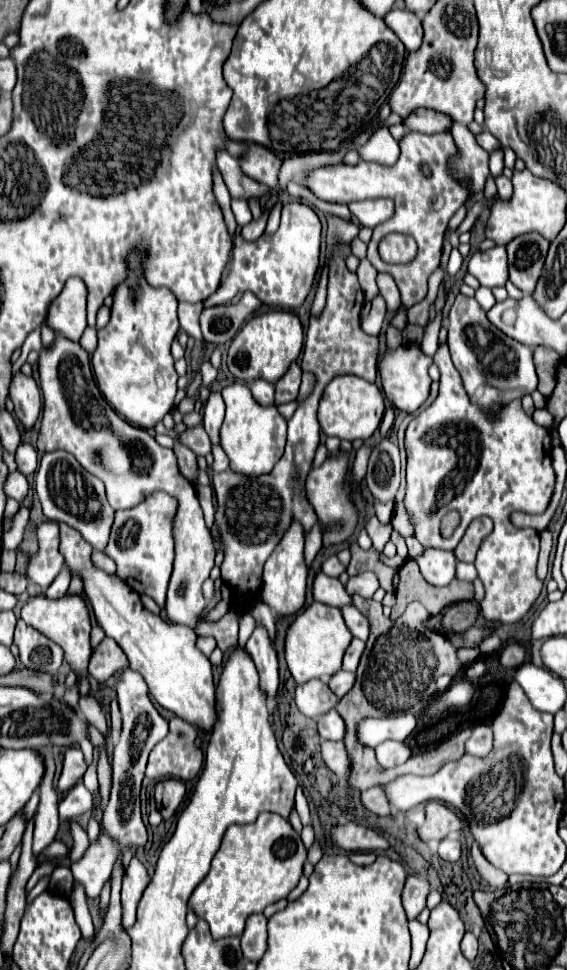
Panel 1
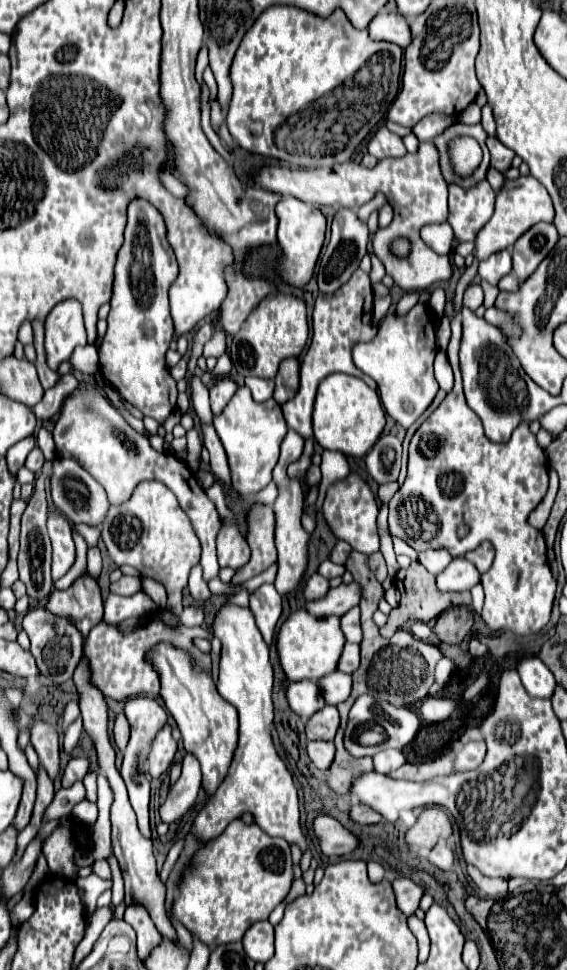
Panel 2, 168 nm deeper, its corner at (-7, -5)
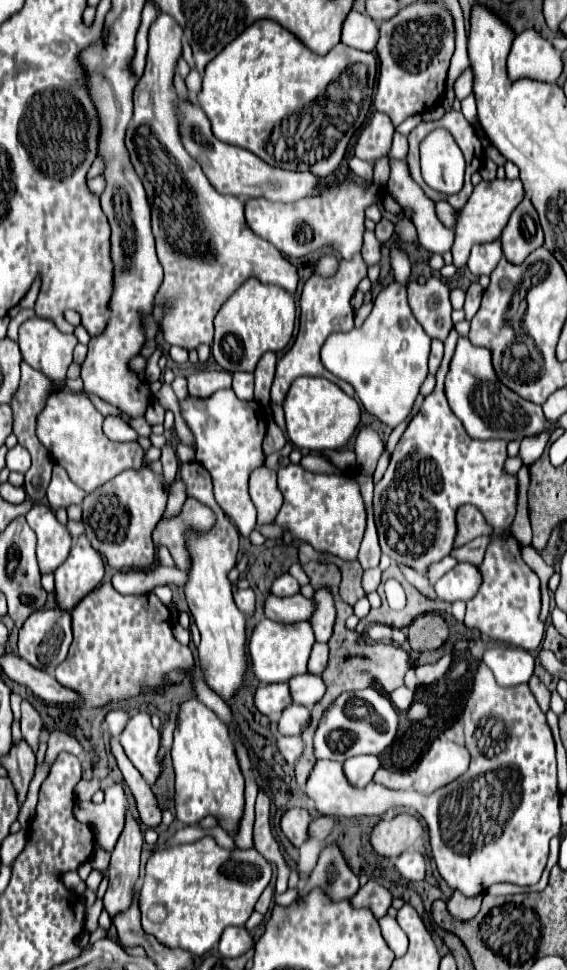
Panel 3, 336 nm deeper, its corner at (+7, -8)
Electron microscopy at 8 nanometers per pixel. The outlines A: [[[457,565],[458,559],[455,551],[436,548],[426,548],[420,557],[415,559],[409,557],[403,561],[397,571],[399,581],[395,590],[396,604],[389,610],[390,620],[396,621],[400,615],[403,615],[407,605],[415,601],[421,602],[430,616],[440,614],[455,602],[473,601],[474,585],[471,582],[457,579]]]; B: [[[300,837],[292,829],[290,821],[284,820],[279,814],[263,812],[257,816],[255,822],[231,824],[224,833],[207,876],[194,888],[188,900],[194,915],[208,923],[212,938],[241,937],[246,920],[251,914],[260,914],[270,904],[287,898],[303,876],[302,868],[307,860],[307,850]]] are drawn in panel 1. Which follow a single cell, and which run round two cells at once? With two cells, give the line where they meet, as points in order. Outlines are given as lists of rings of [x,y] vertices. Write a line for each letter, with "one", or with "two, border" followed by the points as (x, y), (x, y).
A: two, border (415, 559), (421, 575), (433, 585), (445, 585), (456, 579)
B: one

